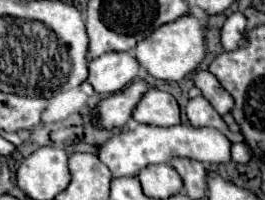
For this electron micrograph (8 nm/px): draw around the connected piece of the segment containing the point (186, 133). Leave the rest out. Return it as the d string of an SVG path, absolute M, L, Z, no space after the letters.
M137 125L133 131L123 131L101 145L99 159L111 169L113 177L137 175L143 167L151 163L169 163L171 157L187 157L201 163L229 163L231 161L231 141L213 127L191 127L191 125Z

